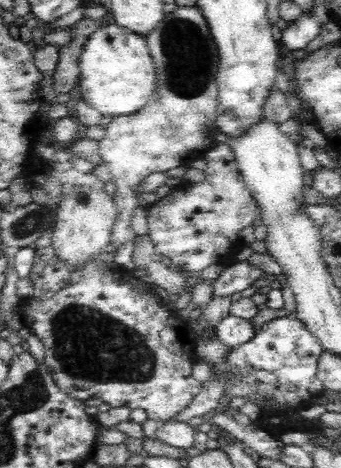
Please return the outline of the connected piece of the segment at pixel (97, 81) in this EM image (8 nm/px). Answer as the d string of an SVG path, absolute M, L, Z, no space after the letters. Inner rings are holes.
M116 23L93 32L79 56L80 96L102 116L135 115L155 93L156 65L150 54L147 37L130 32Z

